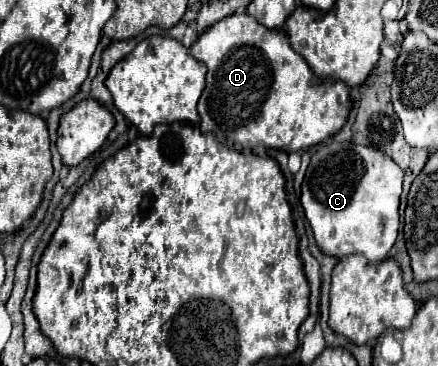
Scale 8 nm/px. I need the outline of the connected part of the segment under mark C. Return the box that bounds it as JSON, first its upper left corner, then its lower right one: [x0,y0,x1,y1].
[300,142,402,266]

